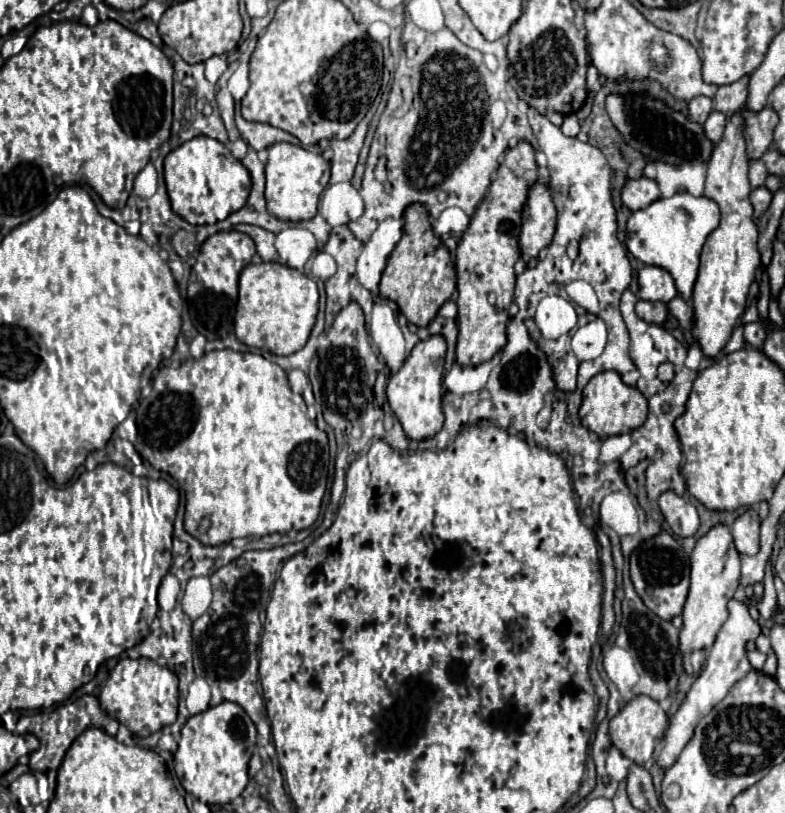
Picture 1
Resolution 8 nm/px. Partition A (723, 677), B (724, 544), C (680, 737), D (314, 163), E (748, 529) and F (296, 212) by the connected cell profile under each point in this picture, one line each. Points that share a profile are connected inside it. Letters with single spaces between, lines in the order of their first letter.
A C
B
D F
E

